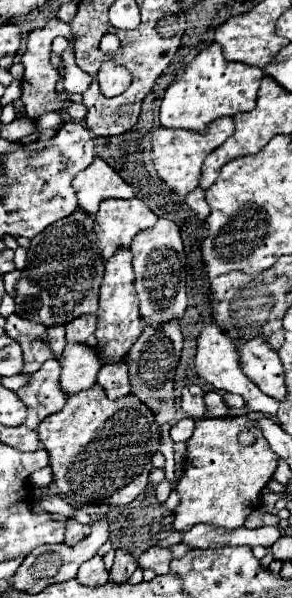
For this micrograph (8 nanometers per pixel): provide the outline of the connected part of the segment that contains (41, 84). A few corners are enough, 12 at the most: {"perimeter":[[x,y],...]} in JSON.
{"perimeter":[[49,20],[29,32],[23,54],[21,102],[55,90],[51,66],[55,36],[71,36],[69,24]]}

